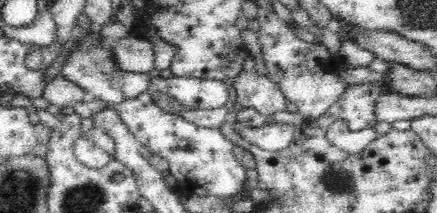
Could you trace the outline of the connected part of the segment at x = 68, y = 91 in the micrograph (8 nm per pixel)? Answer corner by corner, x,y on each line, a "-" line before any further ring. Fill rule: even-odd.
61,74
47,78
43,97
49,104
65,109
73,107
76,103
84,102
86,91
76,83
68,81

